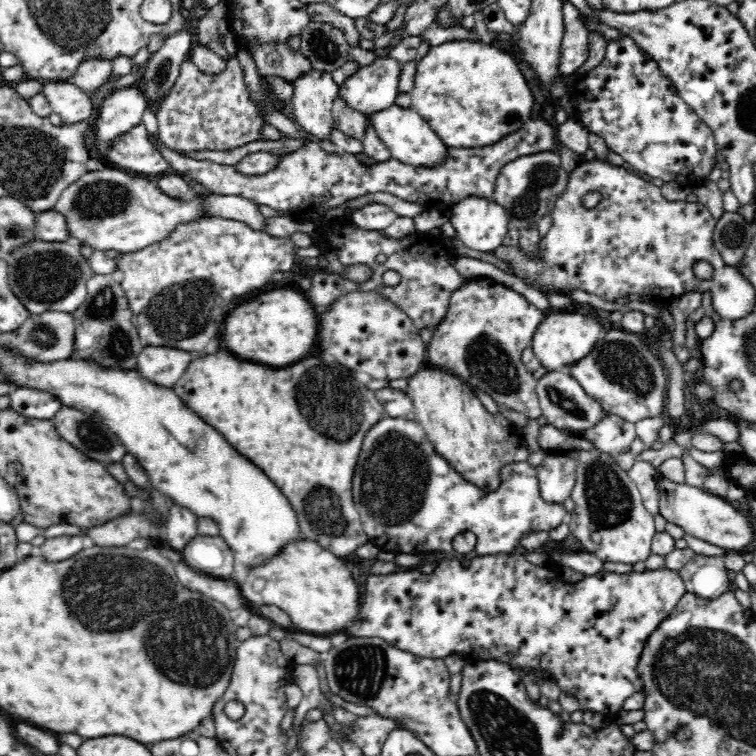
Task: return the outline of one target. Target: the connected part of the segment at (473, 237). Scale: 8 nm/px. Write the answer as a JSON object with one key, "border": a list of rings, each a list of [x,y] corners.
{"border":[[[468,196],[447,209],[460,242],[478,252],[493,252],[508,232],[505,208],[493,200]]]}

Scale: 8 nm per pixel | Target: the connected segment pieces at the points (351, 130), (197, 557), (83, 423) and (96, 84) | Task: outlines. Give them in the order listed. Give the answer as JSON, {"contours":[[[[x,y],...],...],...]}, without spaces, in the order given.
{"contours":[[[[338,96],[331,108],[335,127],[343,134],[362,141],[368,128],[368,116],[363,112],[350,108]]],[[[197,535],[188,542],[180,556],[187,565],[203,575],[226,579],[234,570],[232,550],[221,536]]],[[[62,405],[52,421],[66,442],[104,465],[121,462],[127,452],[118,435],[97,416]]],[[[90,57],[79,65],[76,74],[72,75],[68,81],[92,96],[102,84],[110,80],[110,75],[113,74],[112,68],[111,60]]]]}

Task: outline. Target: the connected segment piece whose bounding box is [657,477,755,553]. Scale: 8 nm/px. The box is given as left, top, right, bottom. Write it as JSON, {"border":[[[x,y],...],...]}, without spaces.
{"border":[[[659,477],[657,481],[659,514],[667,522],[681,526],[688,535],[725,549],[726,552],[736,553],[741,553],[754,541],[755,530],[750,525],[750,519],[734,509],[726,498],[685,482],[674,483],[664,477]]]}

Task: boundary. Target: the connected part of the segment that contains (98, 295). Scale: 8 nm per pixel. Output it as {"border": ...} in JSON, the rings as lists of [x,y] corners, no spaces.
{"border":[[[94,275],[86,282],[86,299],[73,312],[75,320],[75,340],[74,352],[71,356],[78,360],[88,360],[102,365],[102,367],[110,367],[114,369],[136,369],[138,355],[145,347],[142,344],[138,330],[132,324],[132,311],[128,307],[128,299],[126,293],[120,286],[120,283],[112,279],[112,275]]]}

